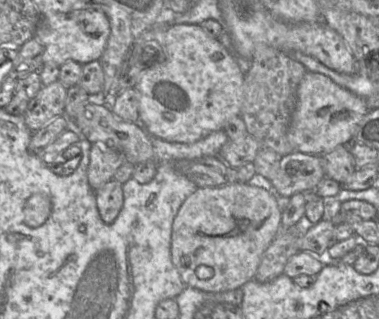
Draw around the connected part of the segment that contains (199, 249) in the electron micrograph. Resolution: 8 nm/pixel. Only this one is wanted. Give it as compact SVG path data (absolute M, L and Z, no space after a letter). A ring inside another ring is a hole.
M256 179L253 183L236 182L219 187L201 187L196 189L189 197L185 199L180 206L172 224L171 233L171 260L185 286L189 286L208 293L219 293L242 288L243 285L254 279L262 256L271 242L282 230L281 228L282 210L279 206L279 197L267 185Z

